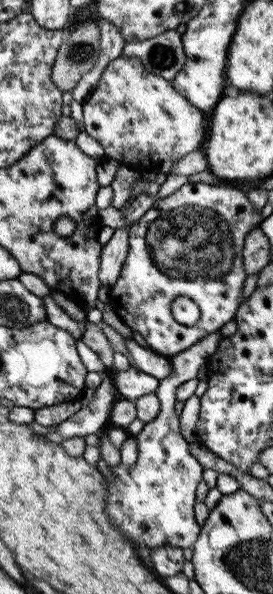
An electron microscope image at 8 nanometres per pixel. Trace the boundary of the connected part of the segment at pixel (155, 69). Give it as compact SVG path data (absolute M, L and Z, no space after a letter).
M168 30L147 40L127 41L121 55L137 57L148 73L171 81L186 61L181 35Z

